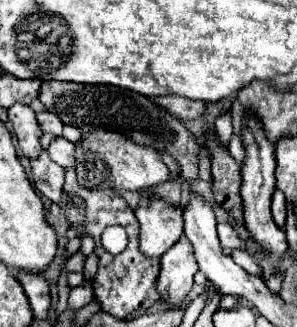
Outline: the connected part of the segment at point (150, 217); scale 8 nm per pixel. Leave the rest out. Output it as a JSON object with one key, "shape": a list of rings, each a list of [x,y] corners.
{"shape":[[[142,192],[138,208],[136,208],[136,218],[140,222],[140,250],[146,256],[156,256],[160,258],[182,234],[184,234],[184,222],[182,222],[182,208],[178,204],[168,204],[156,194],[146,194]]]}

